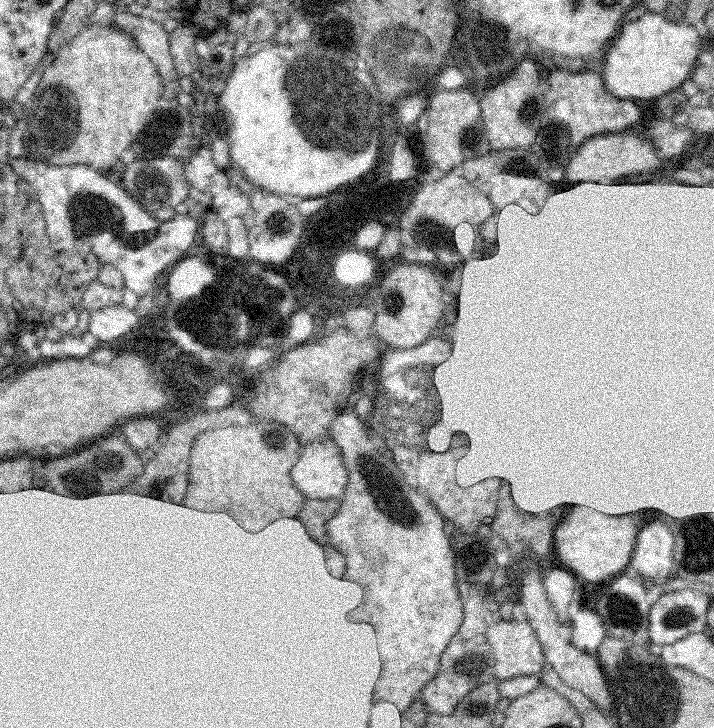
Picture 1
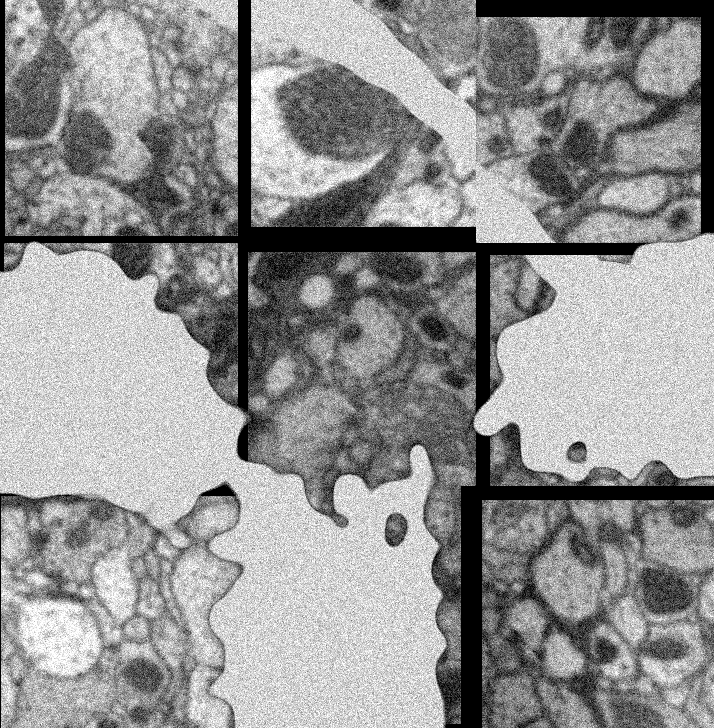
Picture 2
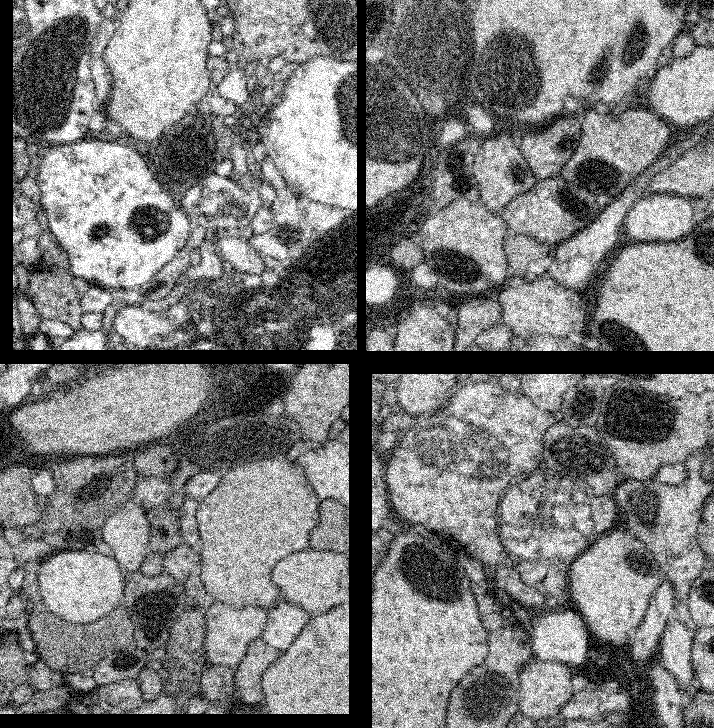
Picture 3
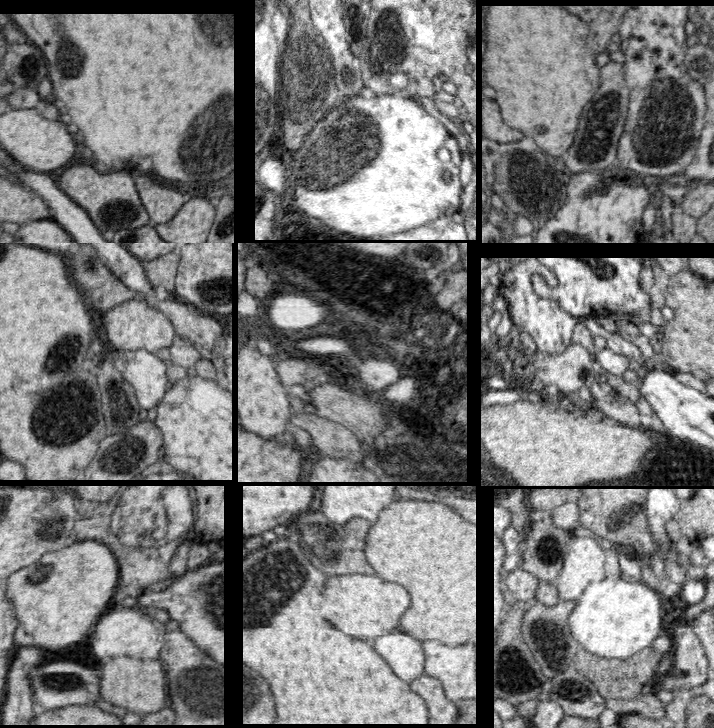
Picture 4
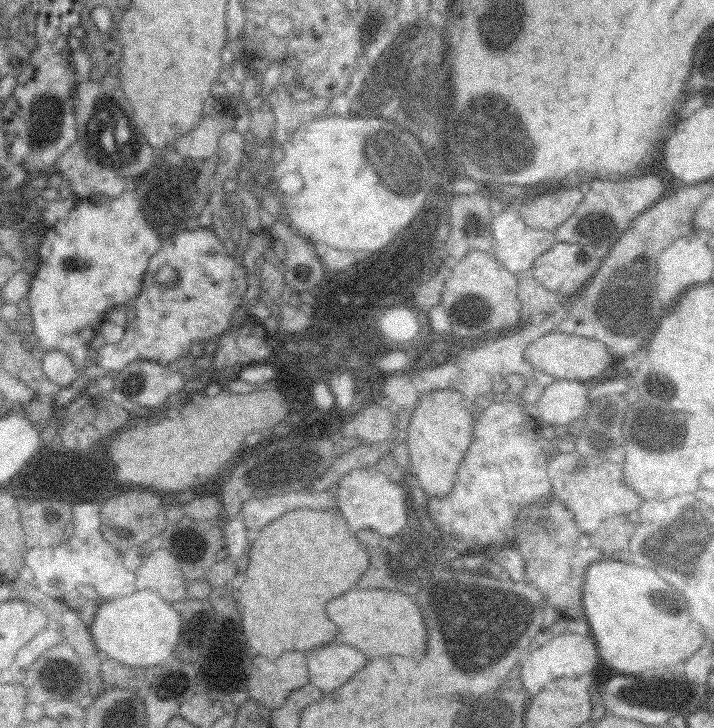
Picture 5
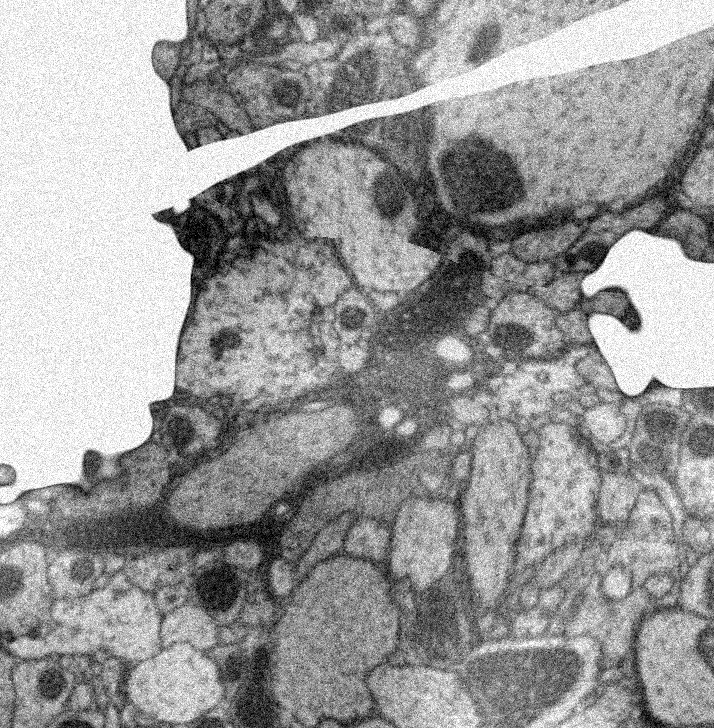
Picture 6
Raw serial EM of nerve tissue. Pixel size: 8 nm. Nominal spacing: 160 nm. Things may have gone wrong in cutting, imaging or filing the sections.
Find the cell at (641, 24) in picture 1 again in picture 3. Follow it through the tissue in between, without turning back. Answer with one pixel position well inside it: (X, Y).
(688, 92)

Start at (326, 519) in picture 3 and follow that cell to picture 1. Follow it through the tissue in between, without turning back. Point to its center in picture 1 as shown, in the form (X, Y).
(312, 519)

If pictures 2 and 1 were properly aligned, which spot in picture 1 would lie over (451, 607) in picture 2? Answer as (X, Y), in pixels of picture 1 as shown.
(489, 590)

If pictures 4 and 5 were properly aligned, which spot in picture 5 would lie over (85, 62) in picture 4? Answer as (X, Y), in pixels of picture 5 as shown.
(649, 31)

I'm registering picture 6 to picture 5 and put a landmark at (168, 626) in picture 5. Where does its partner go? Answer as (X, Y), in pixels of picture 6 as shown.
(182, 668)

